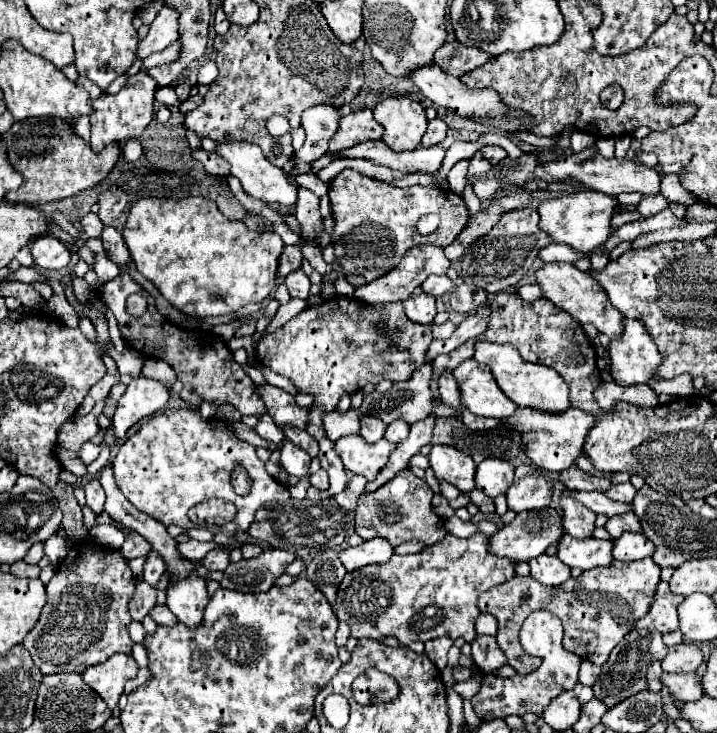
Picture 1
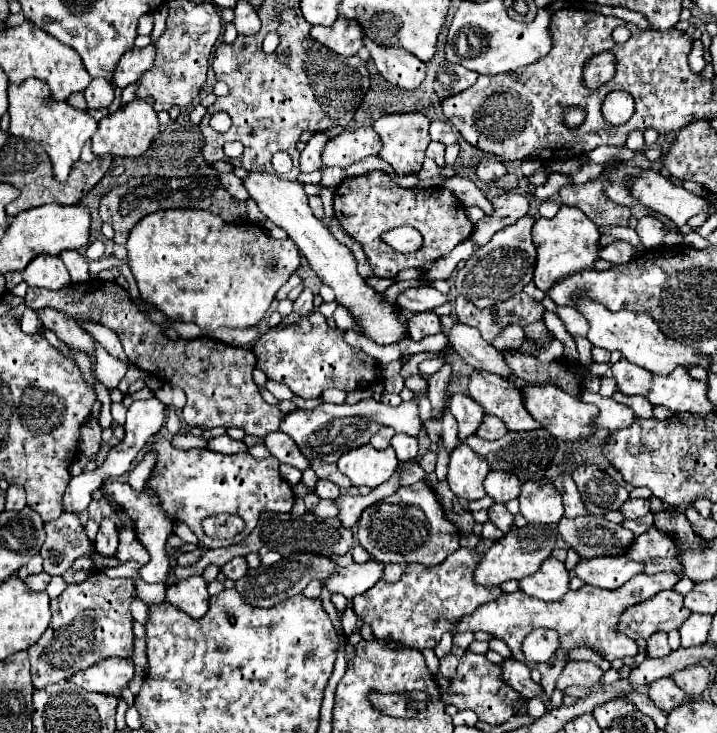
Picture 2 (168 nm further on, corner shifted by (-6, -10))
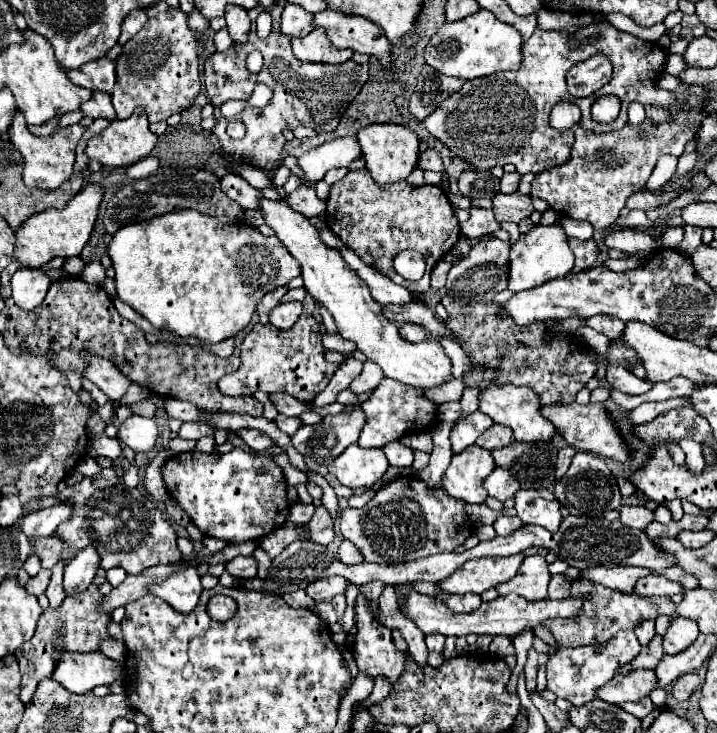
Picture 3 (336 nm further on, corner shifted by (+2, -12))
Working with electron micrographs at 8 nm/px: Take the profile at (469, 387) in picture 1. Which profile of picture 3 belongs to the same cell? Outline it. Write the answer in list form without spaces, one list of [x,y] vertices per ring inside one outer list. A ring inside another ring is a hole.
[[[490,386],[480,394],[480,412],[488,414],[494,422],[500,422],[508,428],[512,428],[514,438],[518,442],[548,442],[554,438],[554,434],[558,432],[556,426],[546,420],[542,416],[542,404],[540,404],[540,396],[528,388],[528,386]]]

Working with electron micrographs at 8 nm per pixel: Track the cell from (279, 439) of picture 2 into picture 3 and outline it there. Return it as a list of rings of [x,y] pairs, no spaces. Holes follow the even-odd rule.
[[[242,428],[238,430],[238,436],[252,448],[252,450],[266,450],[270,446],[274,446],[274,442],[262,434],[260,430],[252,430],[252,428]]]

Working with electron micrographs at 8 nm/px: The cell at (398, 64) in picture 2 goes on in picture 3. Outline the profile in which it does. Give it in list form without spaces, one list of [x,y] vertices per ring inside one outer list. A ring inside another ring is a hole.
[[[328,8],[314,14],[312,26],[322,28],[332,46],[376,56],[384,68],[390,68],[390,42],[382,28],[370,20],[364,20],[362,16],[344,16],[342,12],[332,12]]]

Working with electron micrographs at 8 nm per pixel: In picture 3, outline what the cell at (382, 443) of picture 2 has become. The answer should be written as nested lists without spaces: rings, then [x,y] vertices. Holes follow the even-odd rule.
[[[384,378],[380,386],[370,394],[370,398],[360,406],[366,414],[366,424],[360,432],[360,448],[384,448],[386,442],[400,440],[407,434],[424,432],[438,422],[438,404],[428,400],[420,390],[414,390],[396,380]]]

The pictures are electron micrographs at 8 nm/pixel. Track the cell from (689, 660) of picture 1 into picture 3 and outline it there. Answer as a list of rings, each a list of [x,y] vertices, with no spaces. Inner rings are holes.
[[[694,672],[684,674],[684,676],[680,676],[680,678],[674,682],[674,686],[672,686],[672,696],[674,696],[678,702],[684,702],[684,700],[688,700],[690,694],[698,688],[698,684],[700,684],[698,674],[694,674]]]

